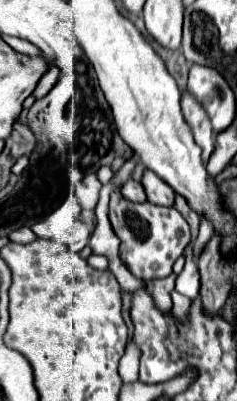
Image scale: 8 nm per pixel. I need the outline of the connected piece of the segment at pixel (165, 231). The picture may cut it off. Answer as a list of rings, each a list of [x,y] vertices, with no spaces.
[[[116,187],[110,197],[110,223],[114,233],[120,237],[122,263],[138,279],[168,277],[172,273],[174,261],[190,243],[190,225],[176,209],[124,201],[124,197],[120,197],[120,187]]]

